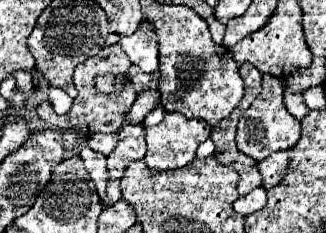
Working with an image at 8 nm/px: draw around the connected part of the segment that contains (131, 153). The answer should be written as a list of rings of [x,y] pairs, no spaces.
[[[125,125],[118,133],[118,143],[107,157],[110,179],[119,179],[119,195],[122,197],[120,180],[125,159],[142,160],[145,157],[145,127],[143,125]]]

